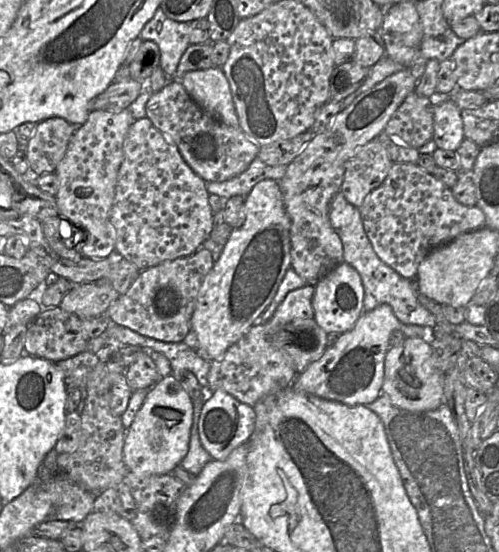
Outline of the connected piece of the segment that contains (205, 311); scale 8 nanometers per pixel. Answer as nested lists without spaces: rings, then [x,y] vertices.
[[[264,179],[257,183],[246,196],[241,217],[197,296],[191,333],[183,342],[200,357],[208,361],[221,358],[259,322],[291,267],[290,226],[279,182]]]

